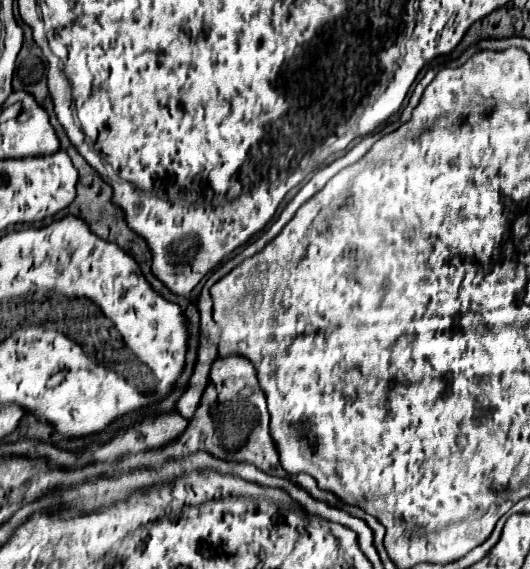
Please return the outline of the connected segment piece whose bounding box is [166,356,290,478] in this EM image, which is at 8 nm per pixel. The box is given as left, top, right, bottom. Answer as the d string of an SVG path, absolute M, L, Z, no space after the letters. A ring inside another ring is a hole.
M226 356L218 358L212 366L210 384L204 392L204 400L196 410L196 416L188 424L188 432L176 442L178 448L168 446L166 462L188 458L194 452L208 452L226 462L254 464L270 476L290 478L288 472L278 464L278 450L270 434L270 414L264 400L264 394L258 386L256 370L244 356Z

